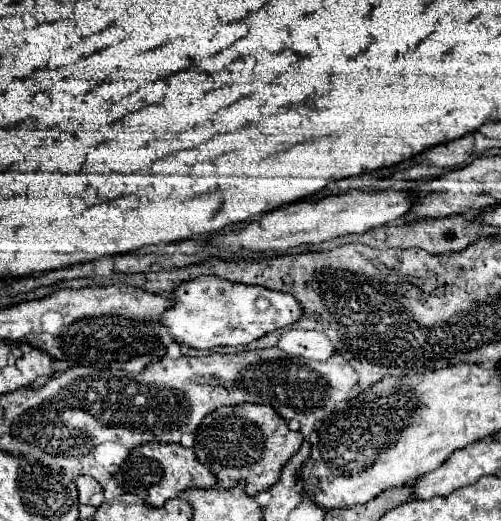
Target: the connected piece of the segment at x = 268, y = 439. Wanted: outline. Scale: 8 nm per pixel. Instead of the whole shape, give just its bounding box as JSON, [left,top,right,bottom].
[192,403,302,495]

